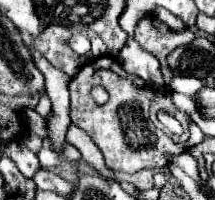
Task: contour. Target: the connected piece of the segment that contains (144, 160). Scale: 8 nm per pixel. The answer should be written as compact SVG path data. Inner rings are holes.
M98 58L86 62L80 72L70 80L70 118L78 124L100 148L108 168L116 172L138 172L144 168L160 168L168 164L172 154L186 150L186 144L176 144L170 136L154 136L148 128L148 108L154 98L154 90L146 88L148 84L128 74L118 60ZM102 86L110 94L108 104L96 104L92 98L92 88Z

